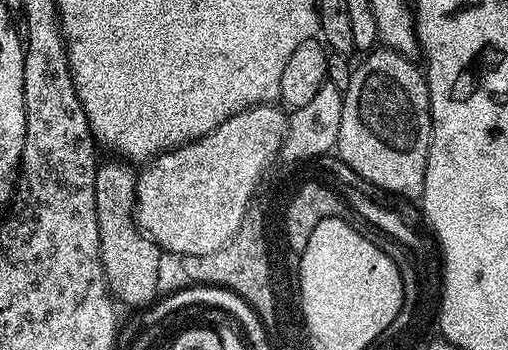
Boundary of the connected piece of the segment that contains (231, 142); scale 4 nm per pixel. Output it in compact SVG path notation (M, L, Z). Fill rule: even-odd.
M274 103L256 104L244 112L233 114L233 118L221 122L217 130L205 134L199 140L190 140L180 148L170 149L155 159L146 161L138 169L135 182L135 222L139 231L144 232L164 253L181 257L213 254L213 250L225 247L233 230L233 222L242 215L247 196L250 196L251 186L255 183L261 168L255 164L259 130L269 128L284 130L287 126L288 117L284 109L275 107Z

